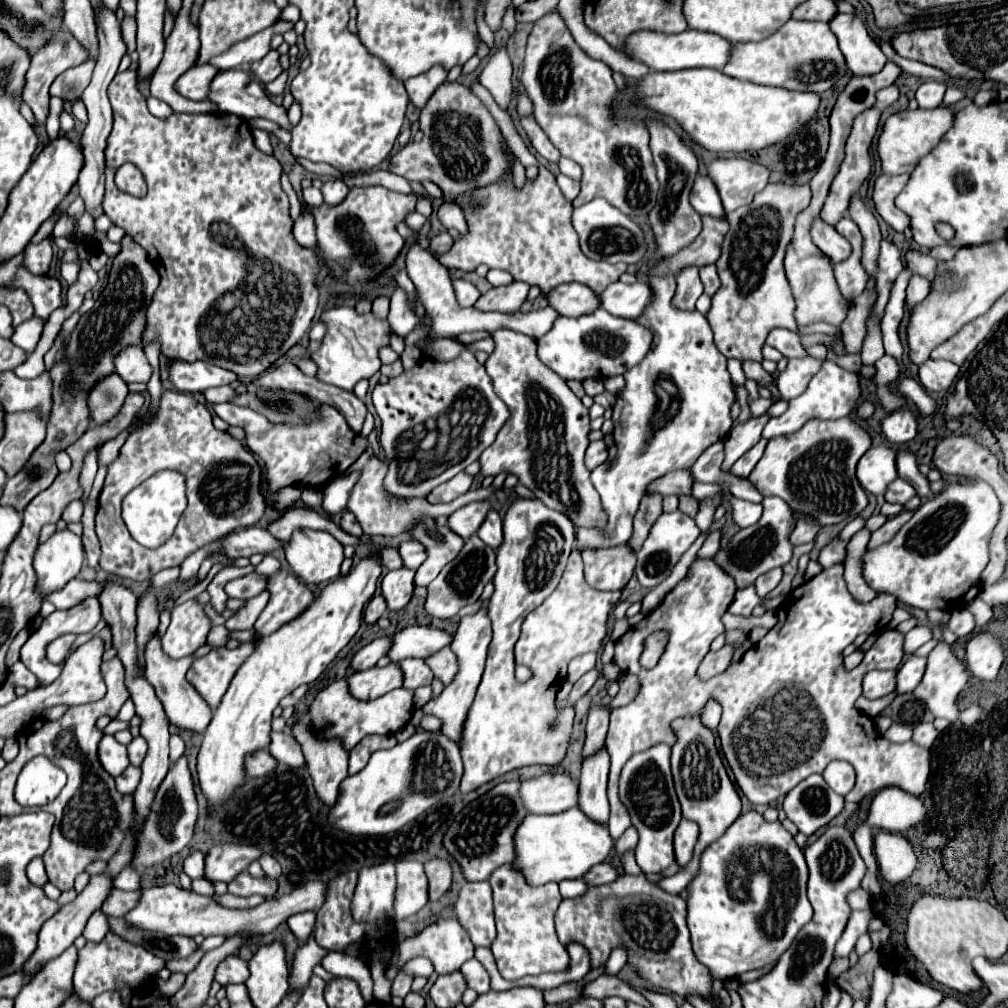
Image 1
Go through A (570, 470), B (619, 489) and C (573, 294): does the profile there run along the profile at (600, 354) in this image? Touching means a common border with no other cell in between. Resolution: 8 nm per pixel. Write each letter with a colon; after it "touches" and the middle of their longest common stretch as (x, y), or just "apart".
A: touches (547, 365)
B: touches (649, 349)
C: touches (581, 315)

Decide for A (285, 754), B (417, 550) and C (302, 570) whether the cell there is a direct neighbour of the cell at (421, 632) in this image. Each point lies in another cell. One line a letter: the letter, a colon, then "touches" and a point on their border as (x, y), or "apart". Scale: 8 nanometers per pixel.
A: apart
B: apart
C: apart

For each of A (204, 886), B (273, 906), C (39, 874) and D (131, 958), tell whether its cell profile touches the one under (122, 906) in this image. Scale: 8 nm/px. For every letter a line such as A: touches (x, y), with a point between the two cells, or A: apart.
A: apart
B: touches (136, 904)
C: apart
D: apart

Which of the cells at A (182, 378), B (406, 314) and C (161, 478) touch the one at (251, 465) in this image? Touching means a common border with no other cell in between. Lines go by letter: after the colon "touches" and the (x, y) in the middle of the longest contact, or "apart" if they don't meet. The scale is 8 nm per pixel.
A: touches (185, 392)
B: apart
C: touches (134, 488)

